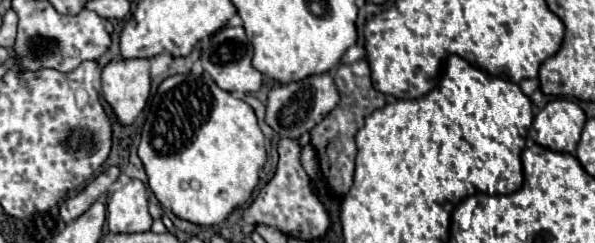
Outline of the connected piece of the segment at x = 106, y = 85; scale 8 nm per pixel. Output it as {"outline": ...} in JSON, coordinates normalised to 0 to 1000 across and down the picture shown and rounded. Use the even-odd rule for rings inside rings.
{"outline":[[[200,243],[173,284],[173,399],[200,514],[217,523],[247,432],[254,325],[250,243]]]}

